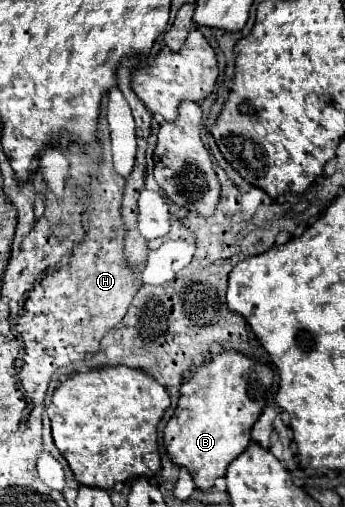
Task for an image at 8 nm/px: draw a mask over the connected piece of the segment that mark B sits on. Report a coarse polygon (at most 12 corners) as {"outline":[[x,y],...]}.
{"outline":[[222,351],[180,387],[168,457],[200,491],[250,445],[264,363]]}

